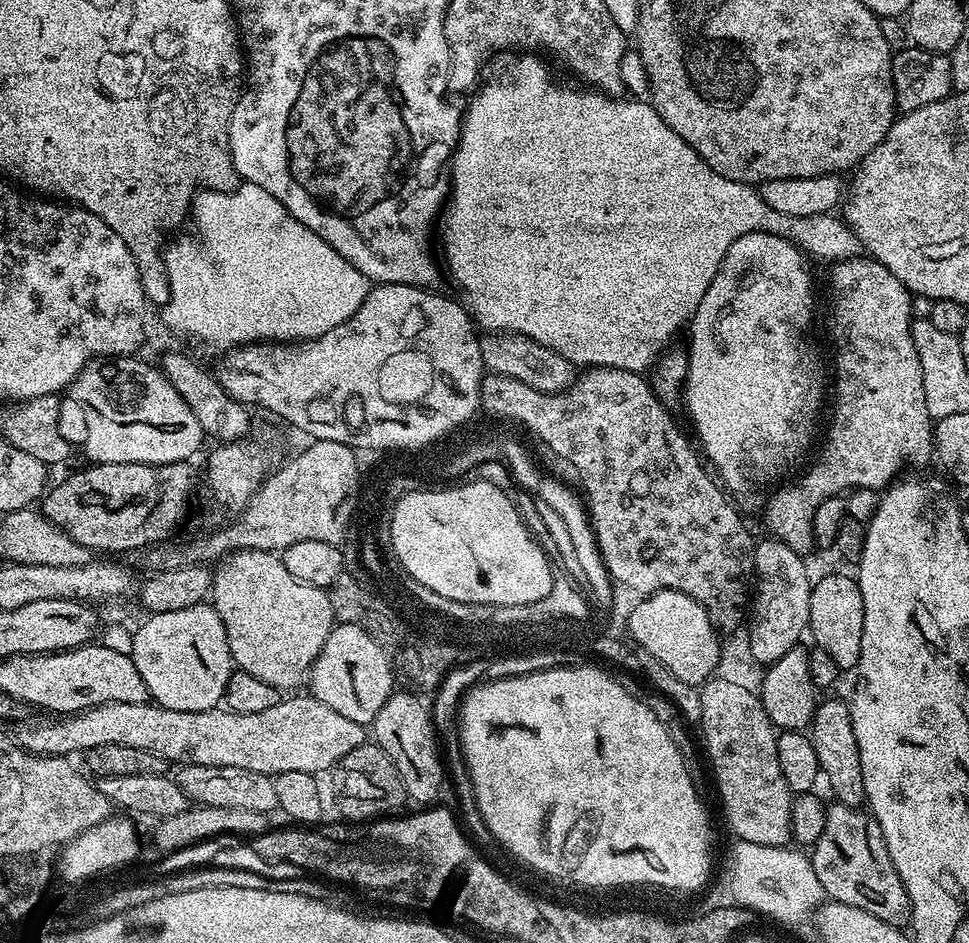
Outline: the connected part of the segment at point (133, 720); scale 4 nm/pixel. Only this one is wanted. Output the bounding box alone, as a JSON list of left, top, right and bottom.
[18,694,366,778]

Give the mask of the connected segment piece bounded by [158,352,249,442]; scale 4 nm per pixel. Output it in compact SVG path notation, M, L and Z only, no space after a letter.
M168 352L158 361L158 367L164 377L178 390L178 394L194 410L194 418L198 418L198 426L202 426L205 437L216 439L216 442L235 442L243 440L249 435L248 412L249 409L239 404L223 386L219 379L212 376L196 360L191 360L184 352Z

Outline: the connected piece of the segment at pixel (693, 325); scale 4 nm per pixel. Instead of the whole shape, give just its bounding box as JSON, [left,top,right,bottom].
[683,232,824,504]

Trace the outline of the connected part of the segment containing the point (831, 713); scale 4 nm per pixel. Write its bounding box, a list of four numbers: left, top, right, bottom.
[810,699,866,808]

